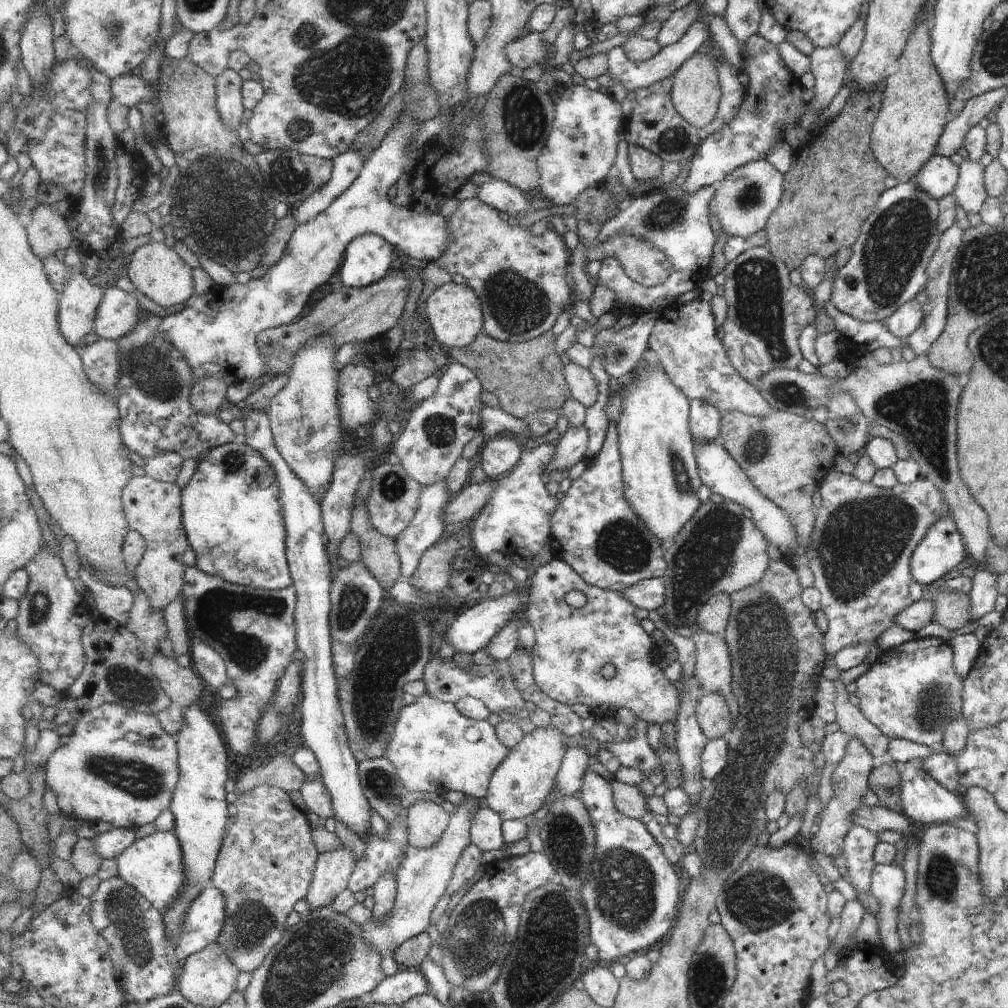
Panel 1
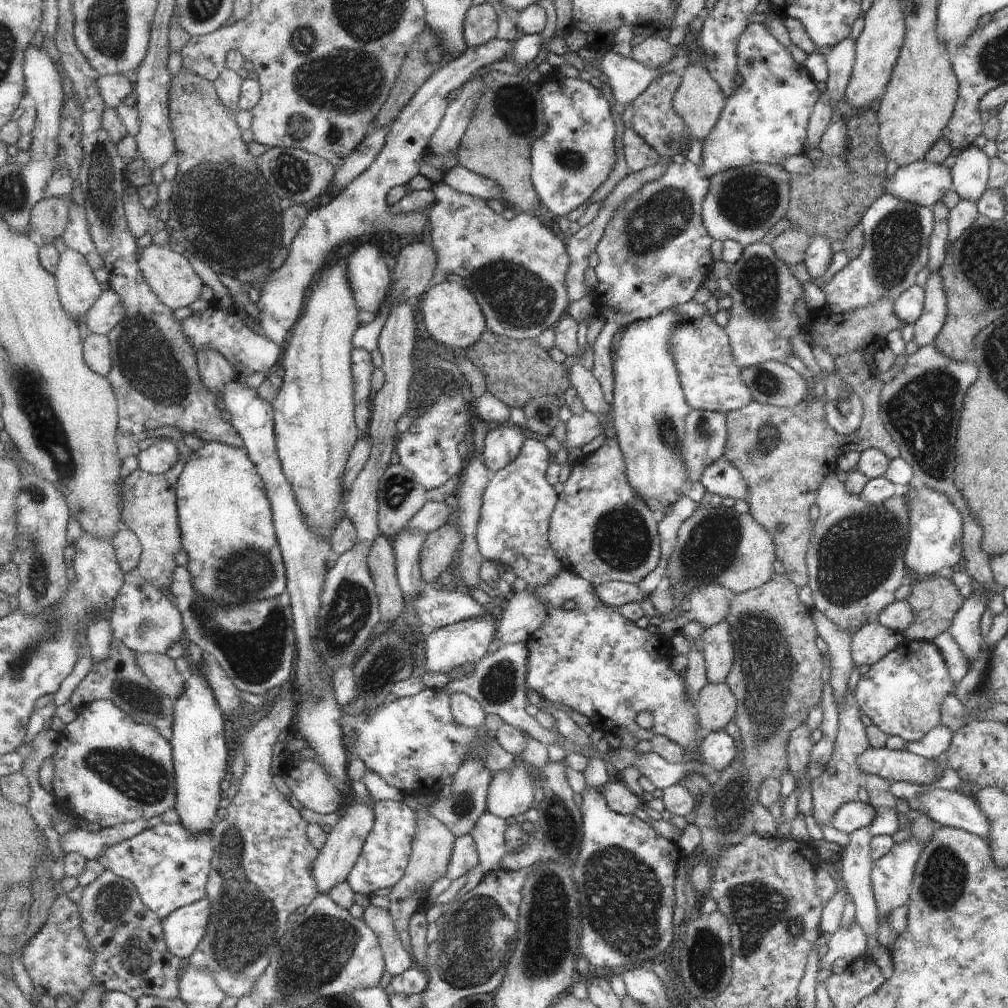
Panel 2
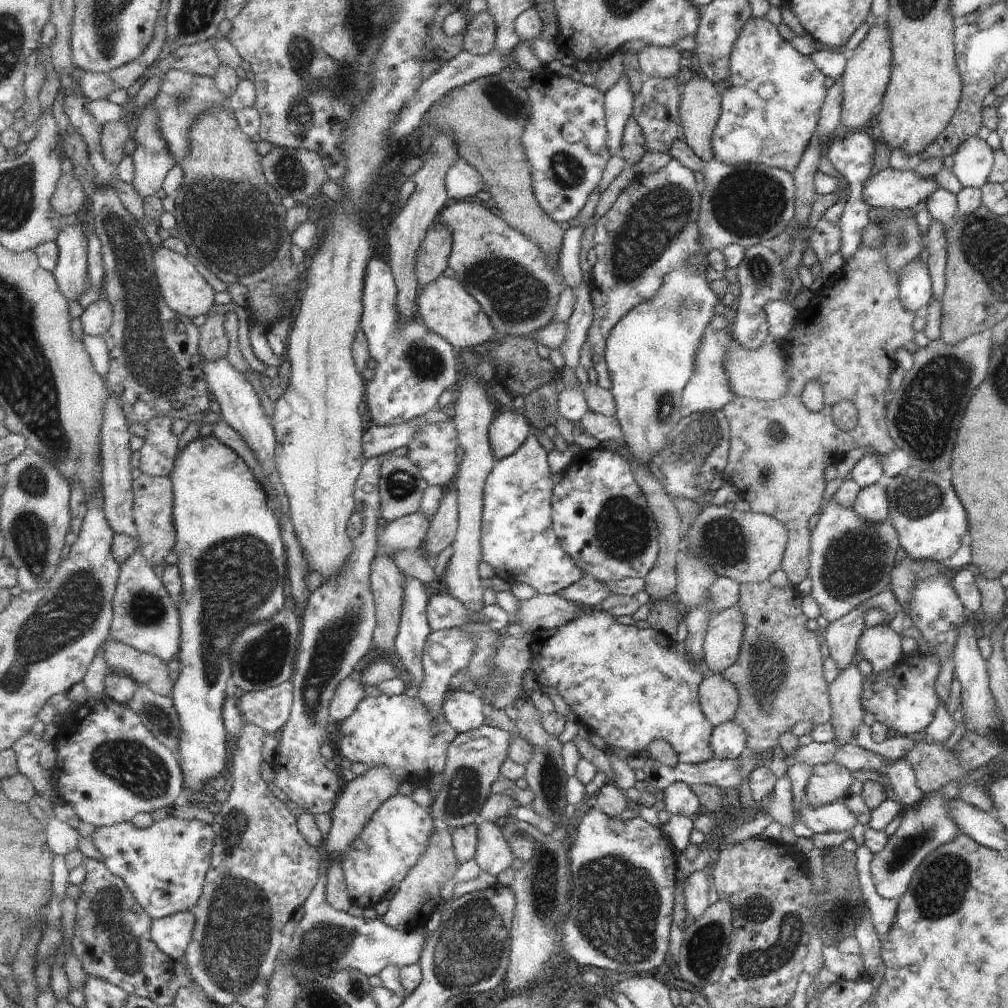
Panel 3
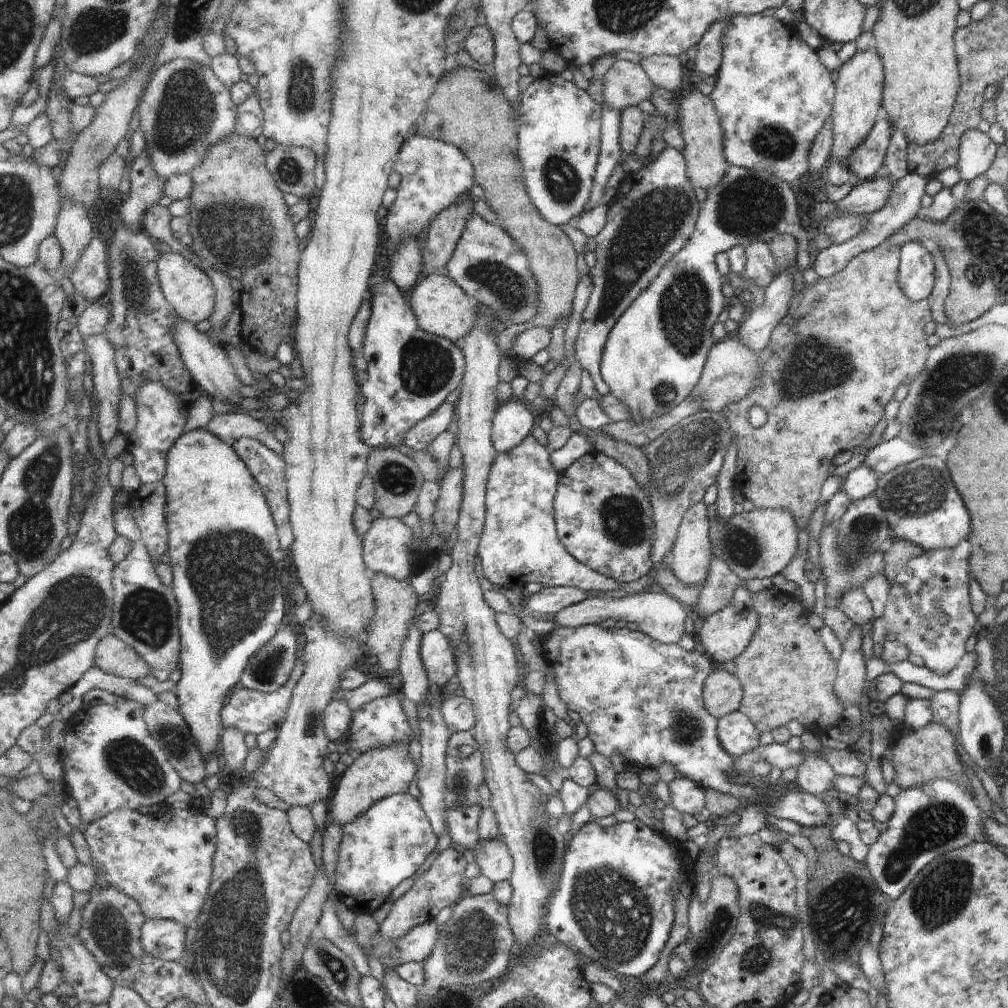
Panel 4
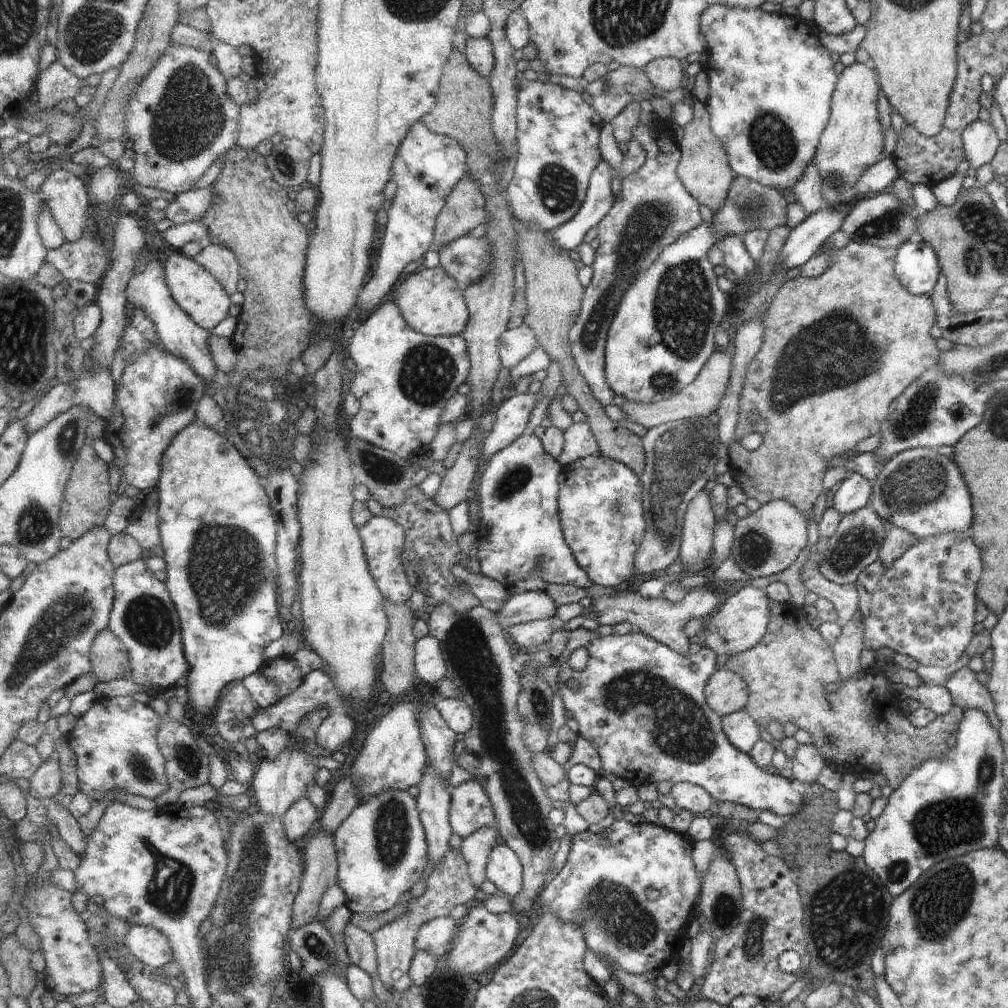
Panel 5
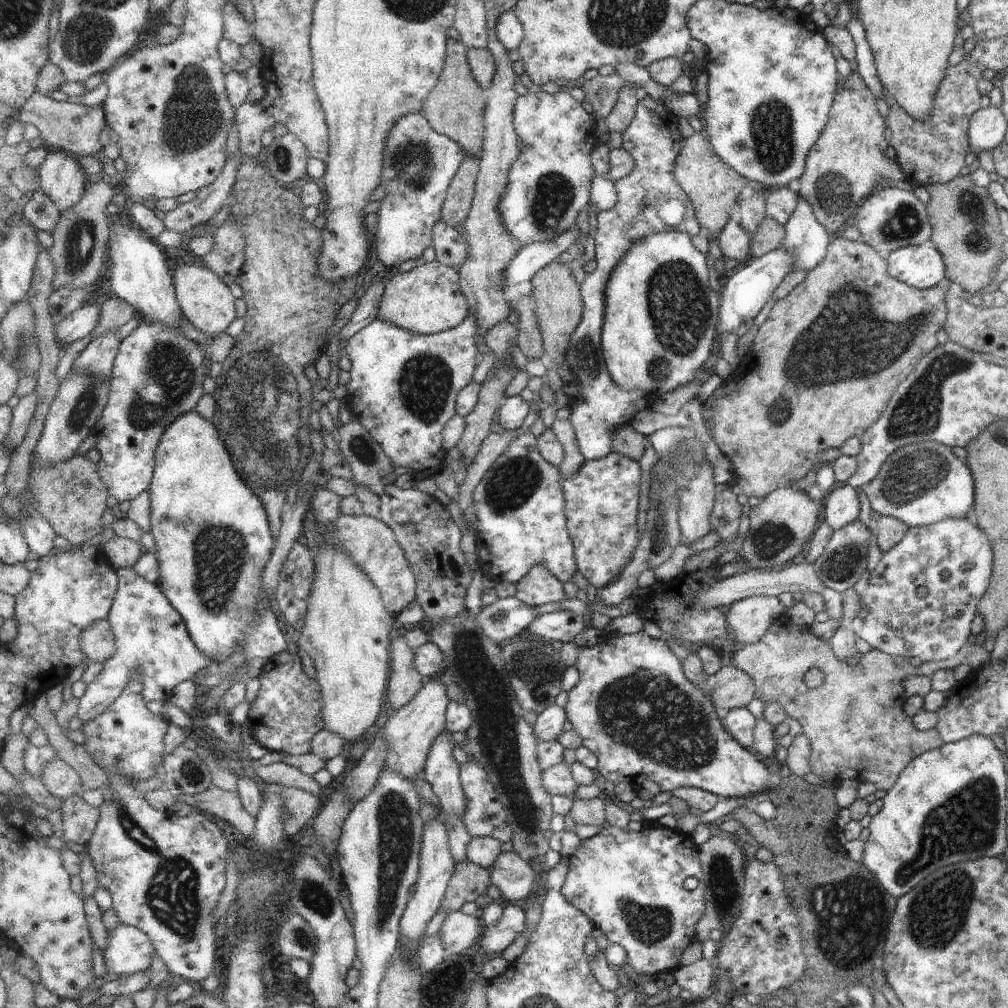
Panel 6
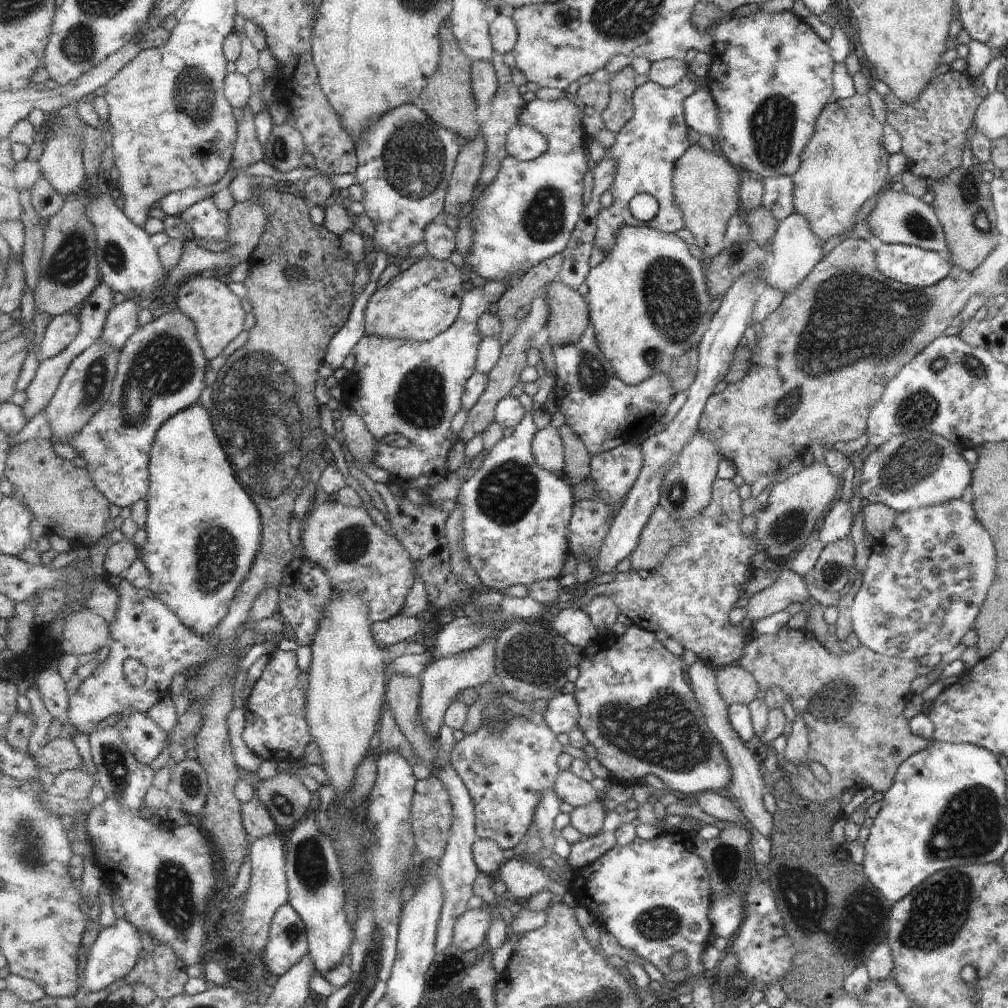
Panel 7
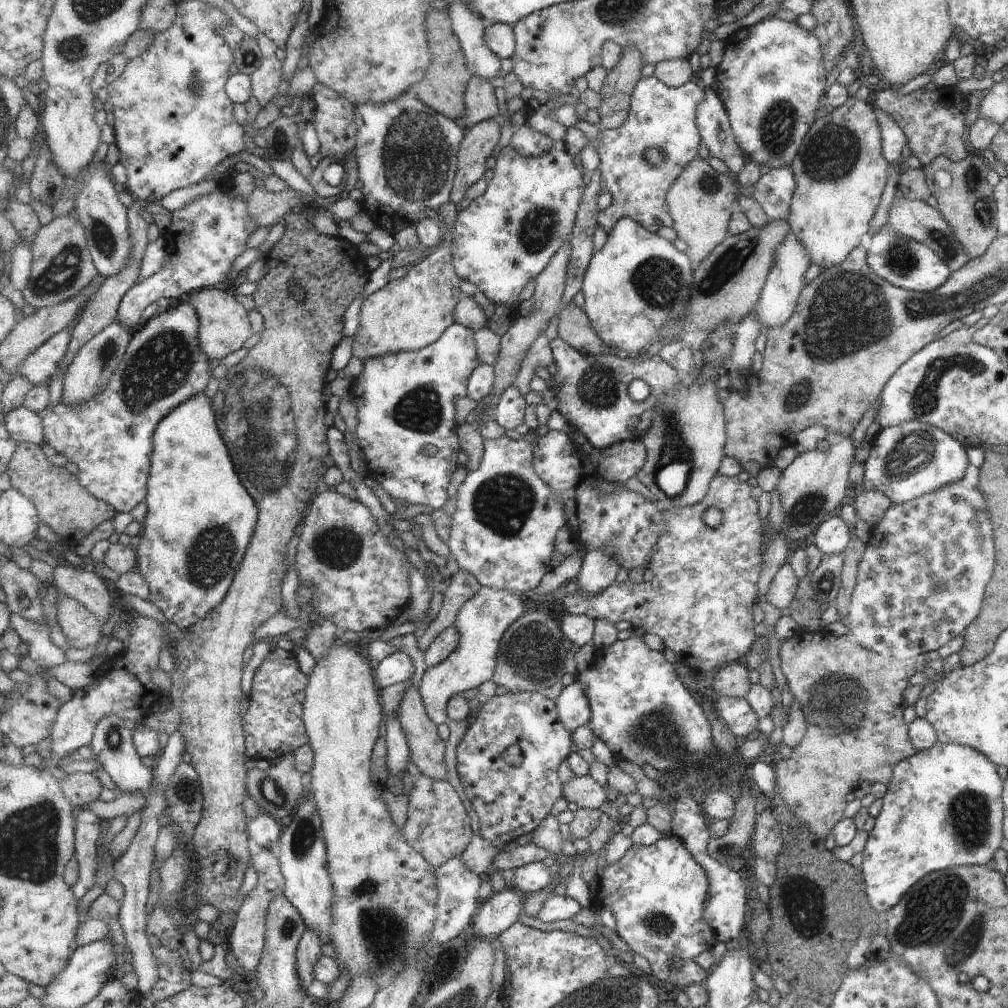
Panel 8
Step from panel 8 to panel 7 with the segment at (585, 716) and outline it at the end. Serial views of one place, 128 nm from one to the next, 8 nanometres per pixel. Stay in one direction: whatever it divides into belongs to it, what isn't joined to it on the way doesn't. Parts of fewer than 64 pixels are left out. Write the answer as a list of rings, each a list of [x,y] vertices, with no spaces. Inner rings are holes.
[[[559,693],[550,700],[545,710],[545,722],[555,734],[571,732],[579,724],[580,716],[581,710],[574,693]]]

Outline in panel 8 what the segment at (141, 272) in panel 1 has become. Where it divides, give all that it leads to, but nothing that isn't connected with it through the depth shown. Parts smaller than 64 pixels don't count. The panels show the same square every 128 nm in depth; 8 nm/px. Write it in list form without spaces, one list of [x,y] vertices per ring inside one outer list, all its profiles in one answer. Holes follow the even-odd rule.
[[[203,288],[203,290],[189,294],[188,297],[189,299],[186,302],[191,304],[199,315],[201,325],[200,345],[213,364],[227,358],[229,354],[241,350],[245,342],[253,336],[253,328],[251,328],[247,310],[233,295],[227,294],[225,289]]]

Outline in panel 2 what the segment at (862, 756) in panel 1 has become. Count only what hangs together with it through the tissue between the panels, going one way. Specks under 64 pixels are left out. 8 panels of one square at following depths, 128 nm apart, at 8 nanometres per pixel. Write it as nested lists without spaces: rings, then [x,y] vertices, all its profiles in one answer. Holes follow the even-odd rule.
[[[848,691],[842,696],[842,701],[835,706],[837,729],[832,745],[831,758],[826,759],[825,771],[810,784],[812,813],[810,817],[818,824],[828,826],[835,810],[840,805],[855,801],[859,788],[857,777],[861,773],[856,766],[856,757],[869,748],[865,728],[860,722],[860,711]]]

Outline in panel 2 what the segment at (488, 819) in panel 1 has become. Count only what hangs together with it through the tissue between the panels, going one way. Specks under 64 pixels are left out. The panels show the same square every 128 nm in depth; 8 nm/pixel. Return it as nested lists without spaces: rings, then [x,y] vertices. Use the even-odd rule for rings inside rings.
[[[487,812],[479,818],[470,833],[478,847],[479,867],[485,875],[501,870],[501,862],[510,850],[510,847],[505,846],[505,832],[509,824],[503,818]]]

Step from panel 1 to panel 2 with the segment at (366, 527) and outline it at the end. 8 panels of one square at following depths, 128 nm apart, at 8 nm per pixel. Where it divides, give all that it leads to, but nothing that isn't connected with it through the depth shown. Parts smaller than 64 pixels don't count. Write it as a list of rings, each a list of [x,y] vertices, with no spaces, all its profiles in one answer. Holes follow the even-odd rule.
[[[381,534],[371,550],[370,572],[376,585],[382,622],[388,626],[399,620],[405,609],[397,565],[393,542]]]

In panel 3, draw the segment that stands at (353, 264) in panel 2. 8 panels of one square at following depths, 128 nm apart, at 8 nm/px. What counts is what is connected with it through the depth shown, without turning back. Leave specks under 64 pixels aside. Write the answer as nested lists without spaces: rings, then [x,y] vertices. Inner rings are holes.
[[[379,257],[369,258],[367,264],[367,276],[365,276],[364,289],[364,313],[361,330],[367,337],[370,346],[370,354],[376,361],[374,379],[366,383],[366,402],[372,420],[379,426],[395,426],[409,422],[413,418],[419,418],[439,406],[439,398],[443,392],[451,390],[457,384],[459,368],[457,368],[457,349],[441,338],[437,333],[430,331],[419,319],[415,322],[405,322],[401,328],[399,324],[401,314],[397,308],[397,284],[393,278],[393,270],[387,260]]]

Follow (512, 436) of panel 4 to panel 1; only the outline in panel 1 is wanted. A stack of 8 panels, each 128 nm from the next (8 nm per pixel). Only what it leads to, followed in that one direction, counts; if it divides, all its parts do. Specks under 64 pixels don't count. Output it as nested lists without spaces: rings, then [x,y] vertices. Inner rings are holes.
[[[511,436],[489,438],[479,455],[482,469],[491,480],[503,478],[517,467],[523,450]]]

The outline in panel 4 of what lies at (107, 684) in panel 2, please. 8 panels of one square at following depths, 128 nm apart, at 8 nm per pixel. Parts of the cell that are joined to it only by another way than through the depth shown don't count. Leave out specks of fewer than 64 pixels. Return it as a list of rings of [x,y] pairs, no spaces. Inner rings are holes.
[[[157,700],[155,704],[151,706],[145,706],[145,722],[149,726],[151,734],[155,737],[155,740],[163,747],[163,750],[170,757],[170,762],[174,764],[175,770],[178,770],[183,780],[191,782],[191,784],[199,784],[207,778],[207,762],[191,734],[191,728],[183,715],[179,714],[174,708],[171,708],[169,704],[165,704],[163,700]]]

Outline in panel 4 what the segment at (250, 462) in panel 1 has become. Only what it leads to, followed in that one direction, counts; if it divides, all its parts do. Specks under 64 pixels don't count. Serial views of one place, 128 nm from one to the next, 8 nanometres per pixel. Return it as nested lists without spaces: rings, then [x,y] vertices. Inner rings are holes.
[[[195,429],[191,432],[183,433],[183,436],[175,442],[175,446],[169,450],[167,456],[167,474],[163,478],[167,490],[167,526],[169,526],[169,558],[173,570],[173,590],[179,604],[179,626],[181,639],[181,660],[179,662],[179,671],[177,674],[177,684],[175,693],[179,699],[179,714],[183,715],[185,722],[191,728],[191,734],[206,758],[215,754],[219,750],[219,738],[224,731],[222,710],[231,692],[235,686],[241,682],[247,666],[251,663],[251,658],[271,640],[275,634],[283,628],[283,618],[285,618],[285,596],[283,596],[283,572],[285,572],[285,552],[278,536],[278,526],[274,521],[274,513],[271,510],[270,503],[266,494],[263,494],[263,488],[258,479],[251,474],[246,462],[235,452],[235,447],[225,442],[221,437],[209,433],[205,429]]]

